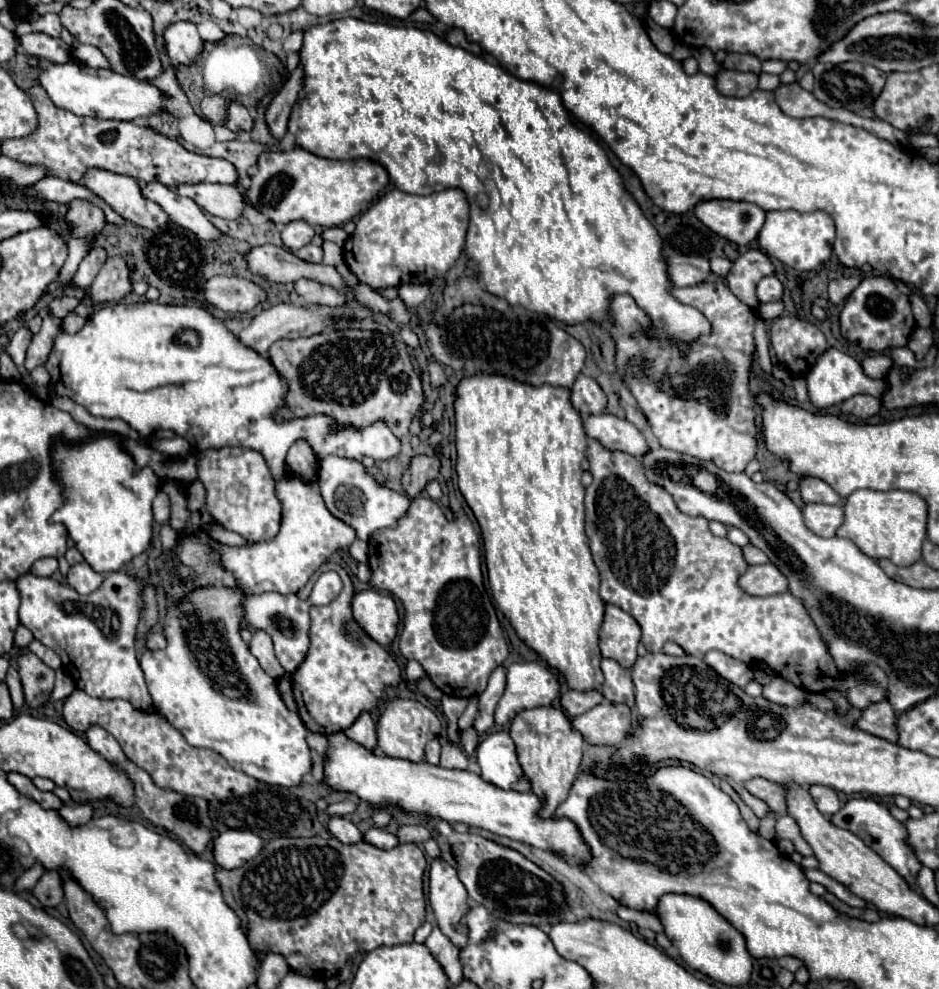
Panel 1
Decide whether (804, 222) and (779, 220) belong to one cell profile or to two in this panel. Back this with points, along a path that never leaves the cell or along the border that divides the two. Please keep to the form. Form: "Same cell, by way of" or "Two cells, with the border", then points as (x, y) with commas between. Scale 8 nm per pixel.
Same cell, by way of (795, 229), (783, 231)

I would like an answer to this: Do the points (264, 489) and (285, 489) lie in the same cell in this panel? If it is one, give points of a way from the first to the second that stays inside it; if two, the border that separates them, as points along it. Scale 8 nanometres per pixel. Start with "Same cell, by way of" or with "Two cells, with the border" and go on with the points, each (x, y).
Two cells, with the border (250, 544), (273, 539), (280, 529), (281, 502), (275, 495), (276, 481)

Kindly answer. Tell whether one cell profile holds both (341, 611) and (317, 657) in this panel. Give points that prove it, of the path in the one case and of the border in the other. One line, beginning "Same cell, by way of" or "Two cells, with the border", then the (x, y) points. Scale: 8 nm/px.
Same cell, by way of (330, 652)

